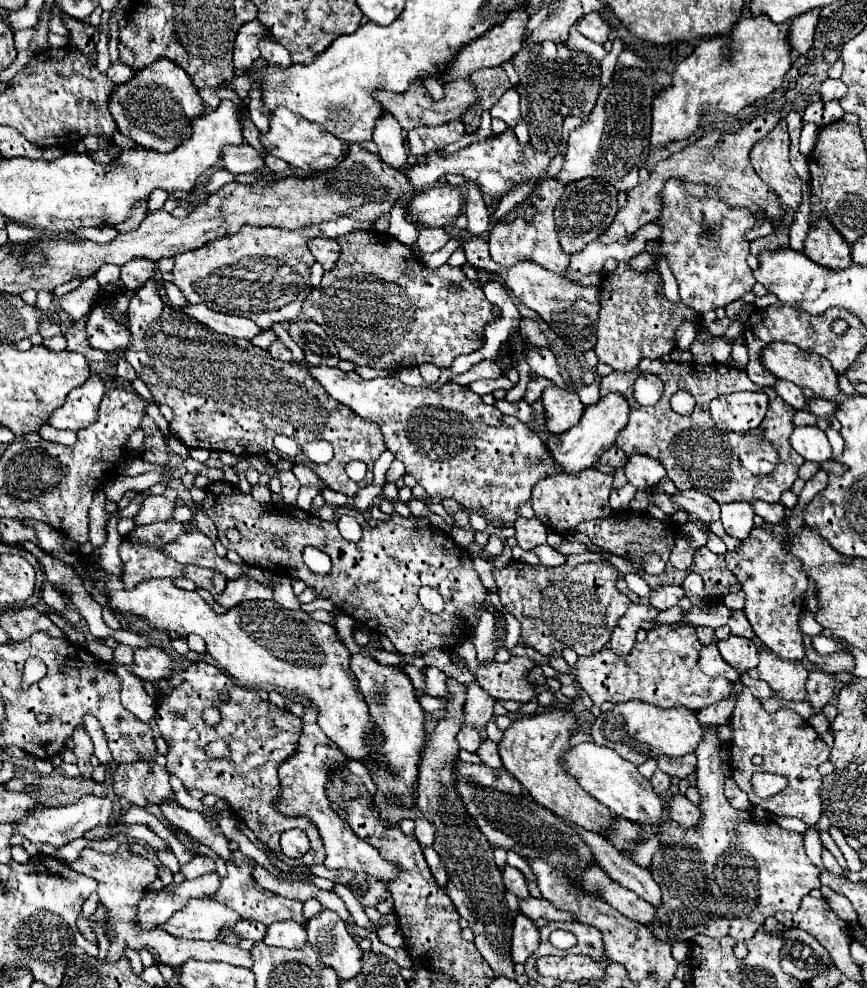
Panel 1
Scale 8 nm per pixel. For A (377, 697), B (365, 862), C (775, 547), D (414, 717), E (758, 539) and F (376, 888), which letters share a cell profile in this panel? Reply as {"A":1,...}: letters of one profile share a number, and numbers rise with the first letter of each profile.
{"A":1,"B":2,"C":3,"D":1,"E":3,"F":4}

